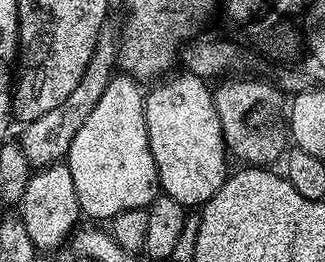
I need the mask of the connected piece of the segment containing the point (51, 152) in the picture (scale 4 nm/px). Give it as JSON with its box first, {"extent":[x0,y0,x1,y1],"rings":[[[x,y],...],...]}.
{"extent":[18,19,118,167],"rings":[[[109,19],[104,22],[102,31],[98,35],[98,43],[90,63],[86,63],[86,71],[82,75],[82,80],[74,91],[70,91],[70,96],[54,111],[46,111],[46,115],[41,115],[38,119],[27,122],[23,126],[24,134],[18,137],[20,146],[24,149],[24,154],[29,165],[33,167],[43,167],[55,165],[63,162],[70,151],[70,143],[74,143],[74,135],[78,135],[78,130],[82,128],[82,123],[86,123],[90,111],[94,111],[98,99],[102,99],[102,91],[112,82],[114,70],[117,66],[116,51],[118,48],[118,25],[115,20]]]}

